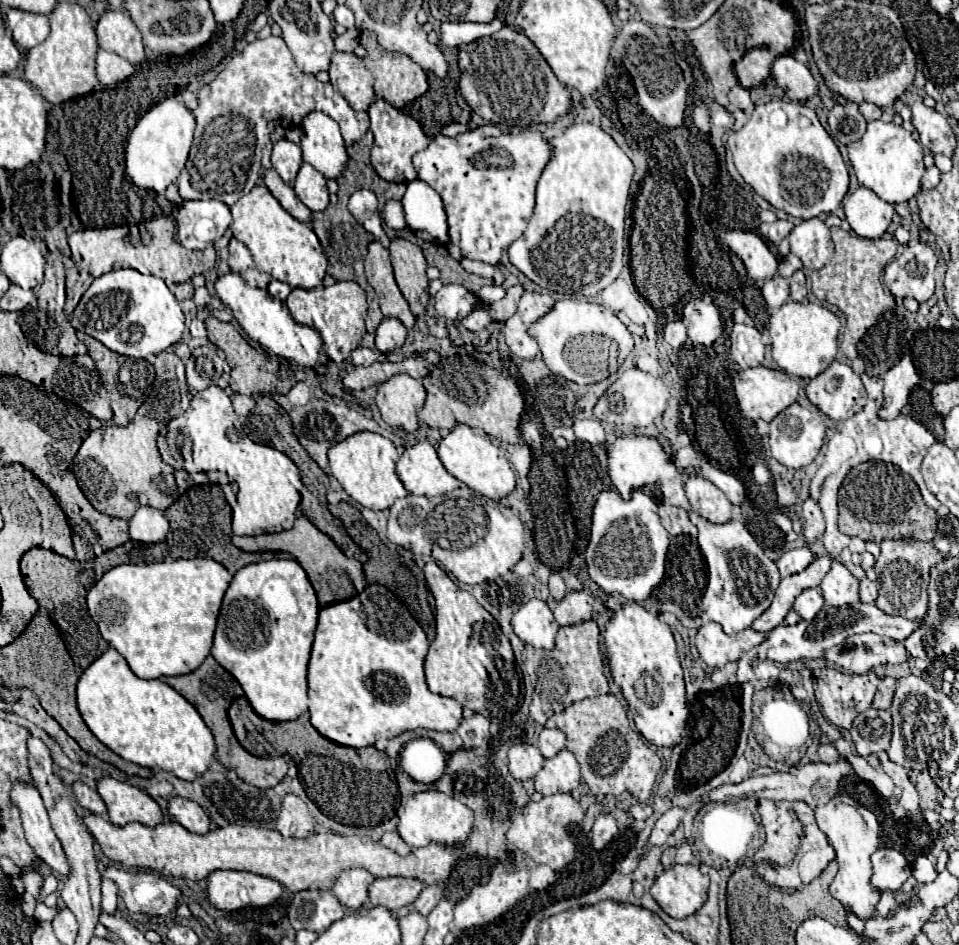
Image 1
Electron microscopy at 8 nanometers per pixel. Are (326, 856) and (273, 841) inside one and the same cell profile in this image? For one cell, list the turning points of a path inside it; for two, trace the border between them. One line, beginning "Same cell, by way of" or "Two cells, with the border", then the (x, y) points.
Same cell, by way of (298, 858)

